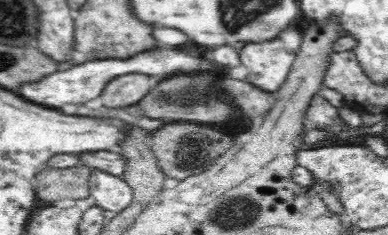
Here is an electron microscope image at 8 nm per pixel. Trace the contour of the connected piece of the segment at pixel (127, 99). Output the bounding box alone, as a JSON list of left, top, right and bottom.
[101,74,151,109]

